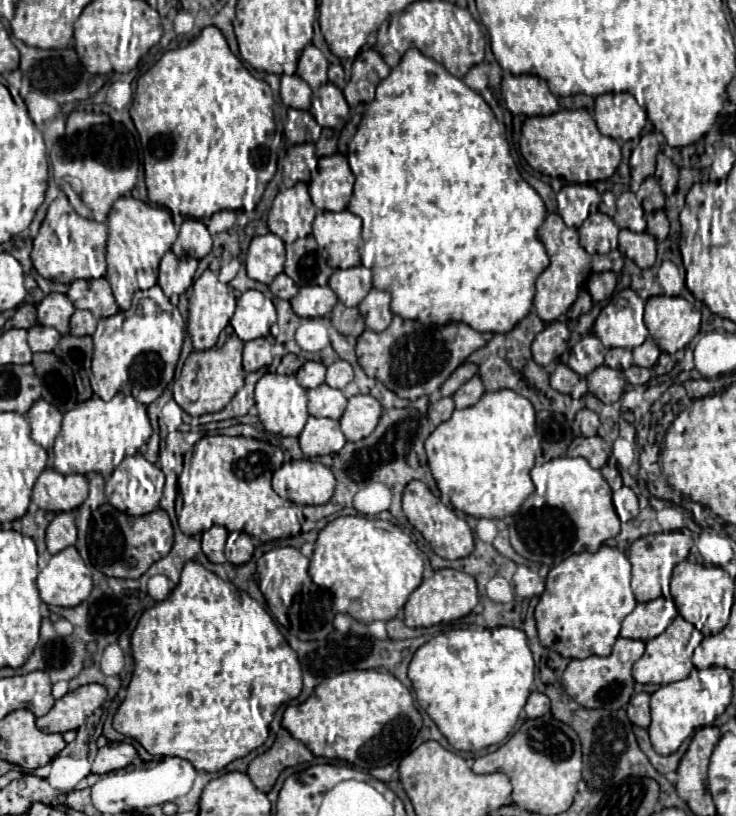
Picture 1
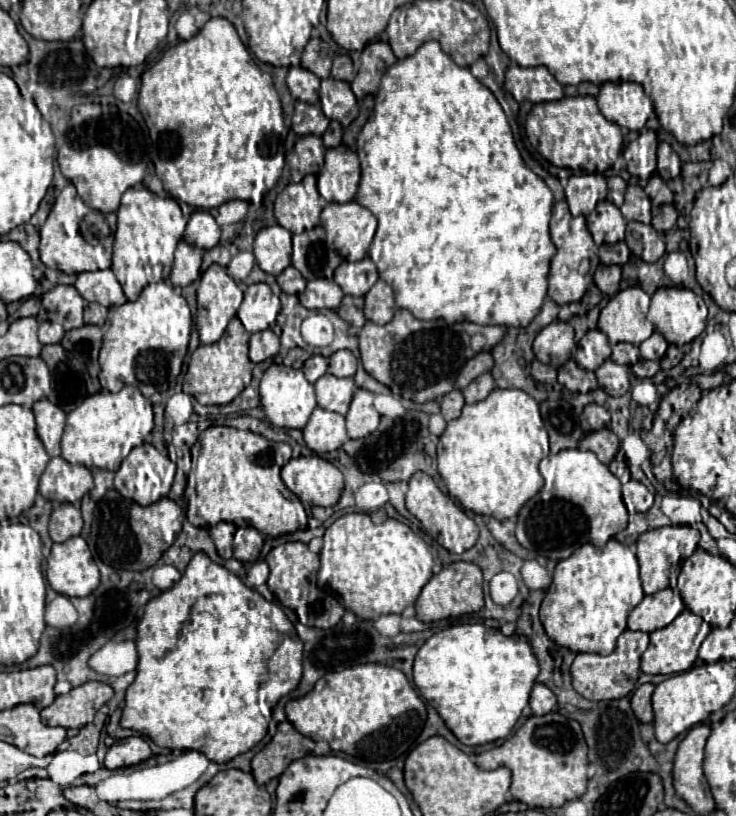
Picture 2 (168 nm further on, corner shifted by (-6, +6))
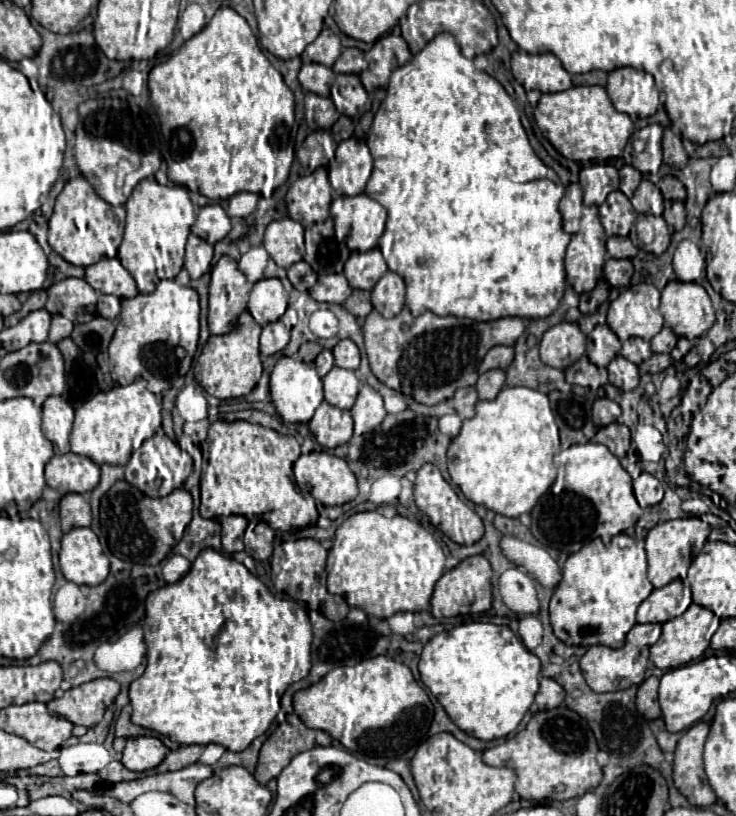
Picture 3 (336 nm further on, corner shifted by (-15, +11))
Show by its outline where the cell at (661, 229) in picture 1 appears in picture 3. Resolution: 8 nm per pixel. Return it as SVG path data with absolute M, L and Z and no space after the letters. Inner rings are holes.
M665 201L665 213L663 213L667 225L673 227L673 231L679 231L685 227L685 207L681 201Z

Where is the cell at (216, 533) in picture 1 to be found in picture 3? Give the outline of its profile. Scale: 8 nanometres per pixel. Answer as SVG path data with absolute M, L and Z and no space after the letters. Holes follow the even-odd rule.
M231 515L231 517L221 517L221 543L225 553L237 553L243 551L243 531L247 529L247 519L241 515Z

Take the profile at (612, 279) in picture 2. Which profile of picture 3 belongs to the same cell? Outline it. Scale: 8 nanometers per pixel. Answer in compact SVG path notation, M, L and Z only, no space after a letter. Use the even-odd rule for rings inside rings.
M607 259L603 267L603 275L611 287L629 287L633 275L633 263L629 259Z

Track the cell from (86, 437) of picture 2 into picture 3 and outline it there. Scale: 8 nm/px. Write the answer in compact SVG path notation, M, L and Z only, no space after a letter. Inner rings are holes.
M135 379L131 385L115 385L75 409L71 431L71 451L85 455L97 465L125 465L131 453L161 427L161 403L147 389L147 381Z

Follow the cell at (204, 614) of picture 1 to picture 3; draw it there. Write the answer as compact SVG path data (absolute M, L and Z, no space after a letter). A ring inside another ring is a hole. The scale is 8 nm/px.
M203 549L203 553L199 553L199 557L193 561L191 571L183 579L179 579L173 585L165 585L165 587L157 589L155 593L147 595L143 631L145 631L145 645L147 645L147 669L139 679L135 679L131 683L131 689L129 689L129 699L131 699L131 707L133 707L131 721L139 727L157 731L175 743L185 743L185 745L217 743L229 751L247 749L253 739L257 739L259 735L263 735L269 729L271 721L280 711L281 697L287 686L305 679L311 669L311 657L309 657L311 623L309 623L307 611L301 605L297 605L295 601L275 597L255 575L249 573L249 569L243 563L239 563L231 557L223 557L215 549Z

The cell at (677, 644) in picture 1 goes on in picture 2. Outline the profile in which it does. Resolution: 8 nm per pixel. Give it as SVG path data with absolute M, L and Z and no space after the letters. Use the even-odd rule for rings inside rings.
M684 610L666 630L656 630L650 634L650 646L642 654L642 672L644 674L678 674L688 668L698 658L698 648L711 631L711 626L690 610Z

